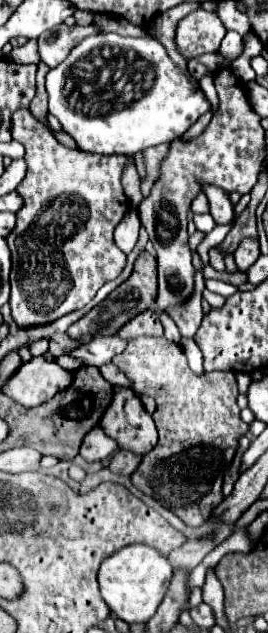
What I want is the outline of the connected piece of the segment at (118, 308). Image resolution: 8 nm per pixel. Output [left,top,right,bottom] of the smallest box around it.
[66,252,156,340]

